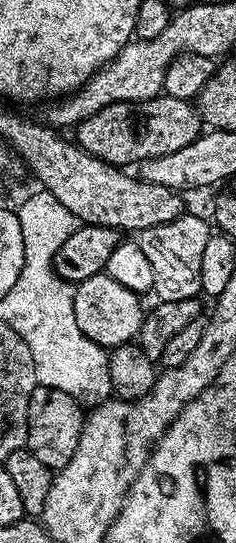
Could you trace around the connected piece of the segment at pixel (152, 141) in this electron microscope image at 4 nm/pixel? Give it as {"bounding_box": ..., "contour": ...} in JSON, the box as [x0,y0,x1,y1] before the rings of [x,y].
{"bounding_box":[75,92,203,168],"contour":[[[162,92],[151,100],[120,102],[99,108],[95,116],[87,116],[87,120],[75,127],[75,142],[93,158],[129,168],[132,162],[140,164],[149,158],[179,152],[179,148],[187,148],[187,144],[194,142],[201,133],[203,123],[196,105],[190,99],[172,98]]]}

